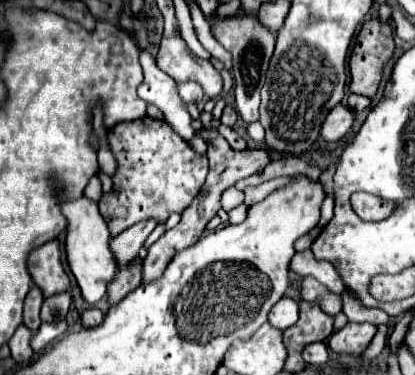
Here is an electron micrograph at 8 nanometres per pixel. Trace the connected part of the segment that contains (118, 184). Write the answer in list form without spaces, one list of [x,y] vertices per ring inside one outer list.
[[[151,117],[125,121],[115,125],[107,139],[119,169],[113,177],[113,193],[103,195],[99,209],[113,237],[143,219],[155,217],[161,223],[171,213],[183,213],[205,183],[209,171],[207,157],[195,153],[165,121]]]

